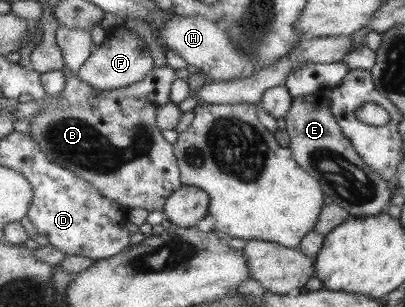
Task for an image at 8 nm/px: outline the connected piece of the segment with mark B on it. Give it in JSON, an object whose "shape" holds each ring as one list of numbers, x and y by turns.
{"shape":[[168,66,152,68,144,80,132,83,121,89,100,90,100,95,94,97,94,101,84,103,84,105,78,105,78,107,76,107,76,105,66,105,66,107,64,107,64,105,58,103,60,95,53,96,47,94,44,100,42,100,44,102,44,109,42,109,38,115,34,115,32,121,29,122,31,130,28,134,34,136,34,140,36,140,36,142,40,144,40,148,42,148,42,152,47,154,48,158,52,159,52,162,56,162,56,164,60,164,60,166,72,170,74,174,78,174,80,178,84,178,84,180,88,180,88,182,92,182,103,196,122,204,125,209,142,208,142,210,147,210,147,212,152,210,162,211,167,199,182,185,180,182,179,168,176,168,178,159,175,157,174,146,170,146,170,144,160,136,160,128,156,126,155,120,156,110,159,106,170,102,170,90,172,82,175,81,174,78,176,78,176,76,174,76,174,69,168,68]]}

